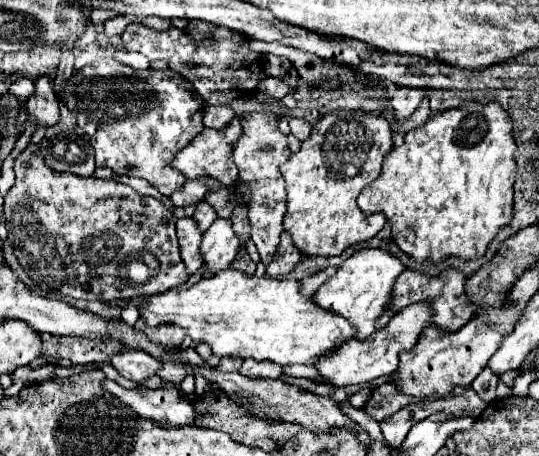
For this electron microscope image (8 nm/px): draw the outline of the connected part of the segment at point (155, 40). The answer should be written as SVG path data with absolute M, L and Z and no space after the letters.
M130 23L122 33L122 49L138 51L146 55L150 61L170 59L172 55L188 59L196 51L196 41L176 27L156 31L142 23Z

